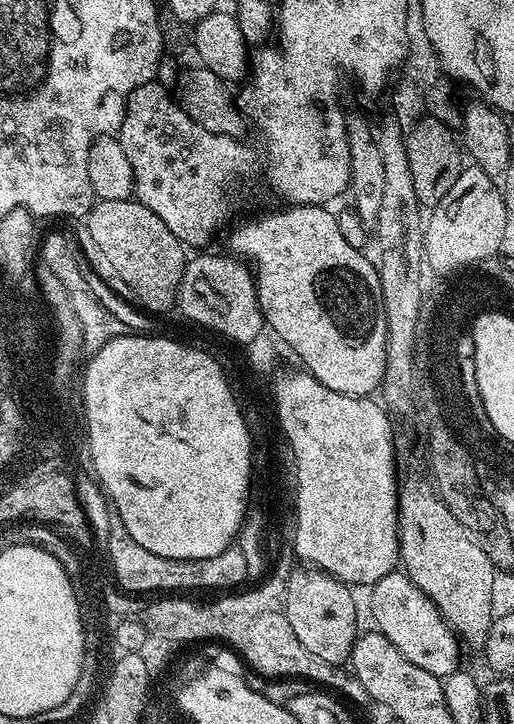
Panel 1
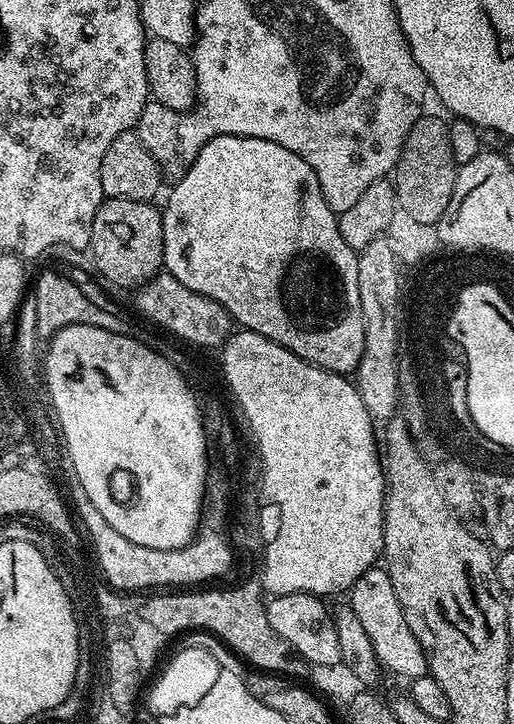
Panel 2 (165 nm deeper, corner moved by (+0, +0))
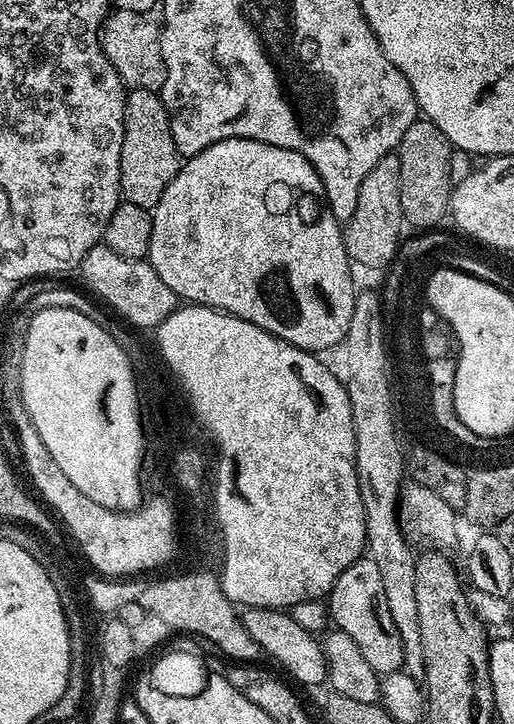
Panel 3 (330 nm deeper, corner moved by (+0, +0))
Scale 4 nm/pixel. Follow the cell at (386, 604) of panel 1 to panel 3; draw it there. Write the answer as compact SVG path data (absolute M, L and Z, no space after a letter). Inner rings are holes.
M361 556L359 560L346 566L342 574L338 574L338 582L334 582L326 603L331 623L339 631L354 638L358 650L362 650L366 662L374 666L377 674L399 672L403 669L402 638L398 634L398 626L394 626L394 618L390 618L390 606L386 606L386 590L382 590L382 577L371 556Z

